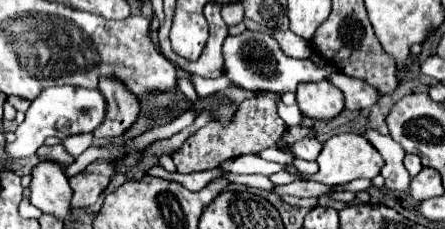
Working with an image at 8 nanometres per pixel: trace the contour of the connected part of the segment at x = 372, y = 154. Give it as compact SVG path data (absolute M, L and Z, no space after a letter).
M343 133L343 135L335 135L329 141L325 141L321 155L317 157L317 163L319 163L319 171L312 176L302 175L298 177L287 171L280 171L269 178L275 185L285 185L300 179L321 181L327 185L343 185L343 183L349 183L349 181L361 179L361 177L373 179L381 173L381 167L385 165L379 151L375 147L371 147L371 143L363 135L357 135L357 133Z

